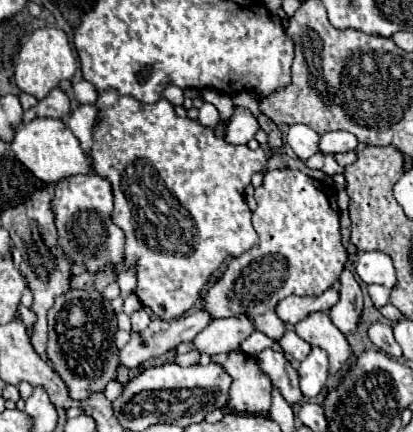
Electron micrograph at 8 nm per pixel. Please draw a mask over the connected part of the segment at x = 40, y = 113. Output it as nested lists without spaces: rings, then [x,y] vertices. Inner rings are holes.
[[[53,89],[45,99],[41,99],[35,107],[27,109],[23,115],[23,123],[33,121],[35,117],[55,117],[61,119],[69,113],[69,99],[61,89]]]

